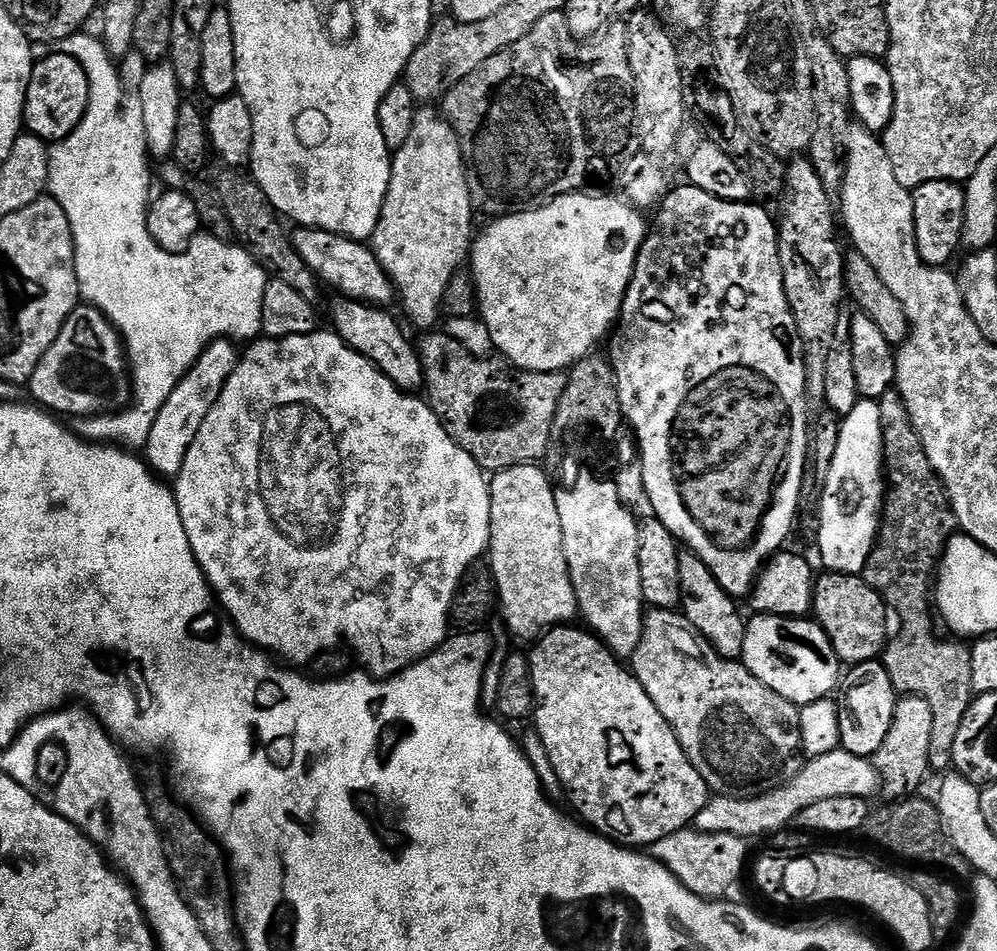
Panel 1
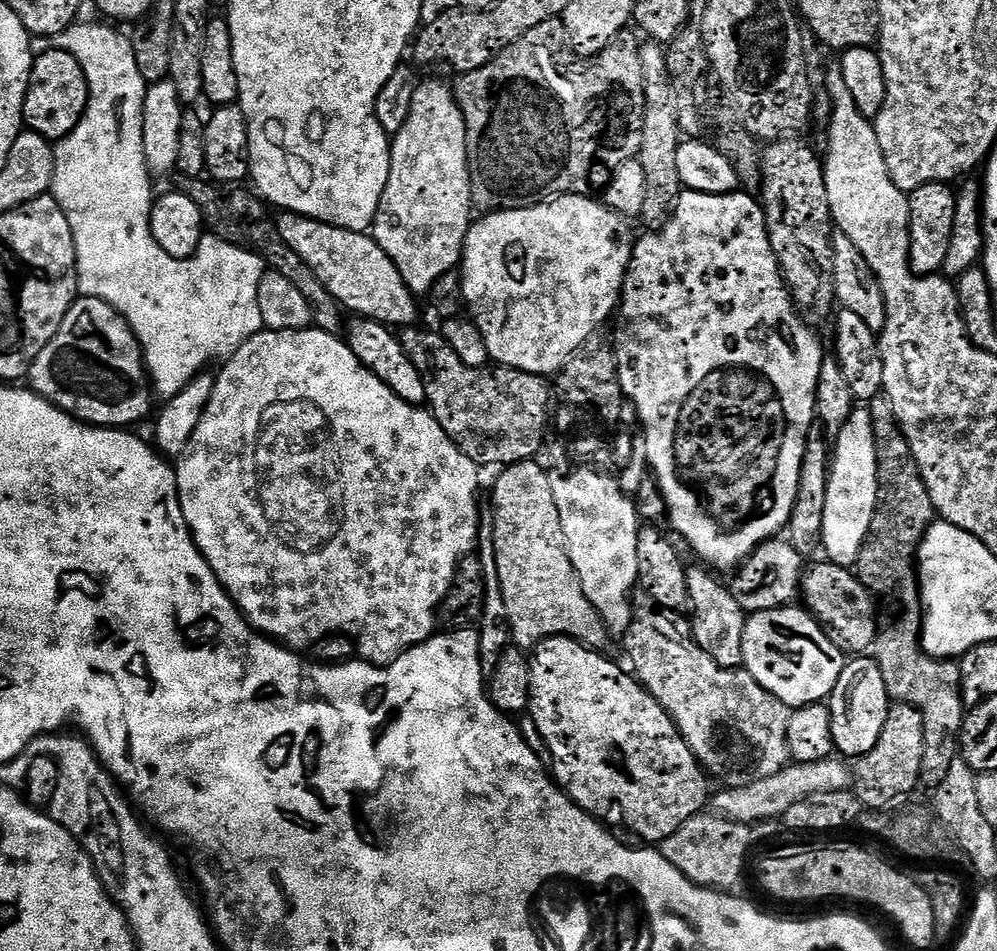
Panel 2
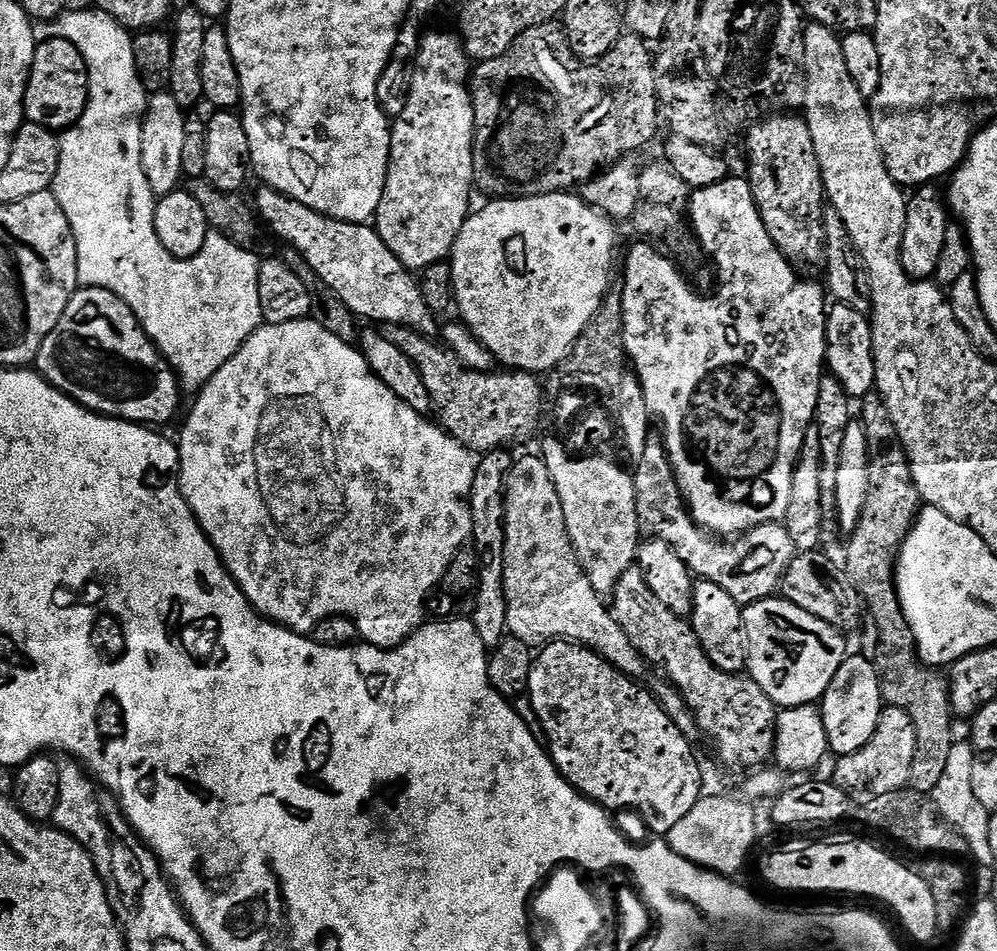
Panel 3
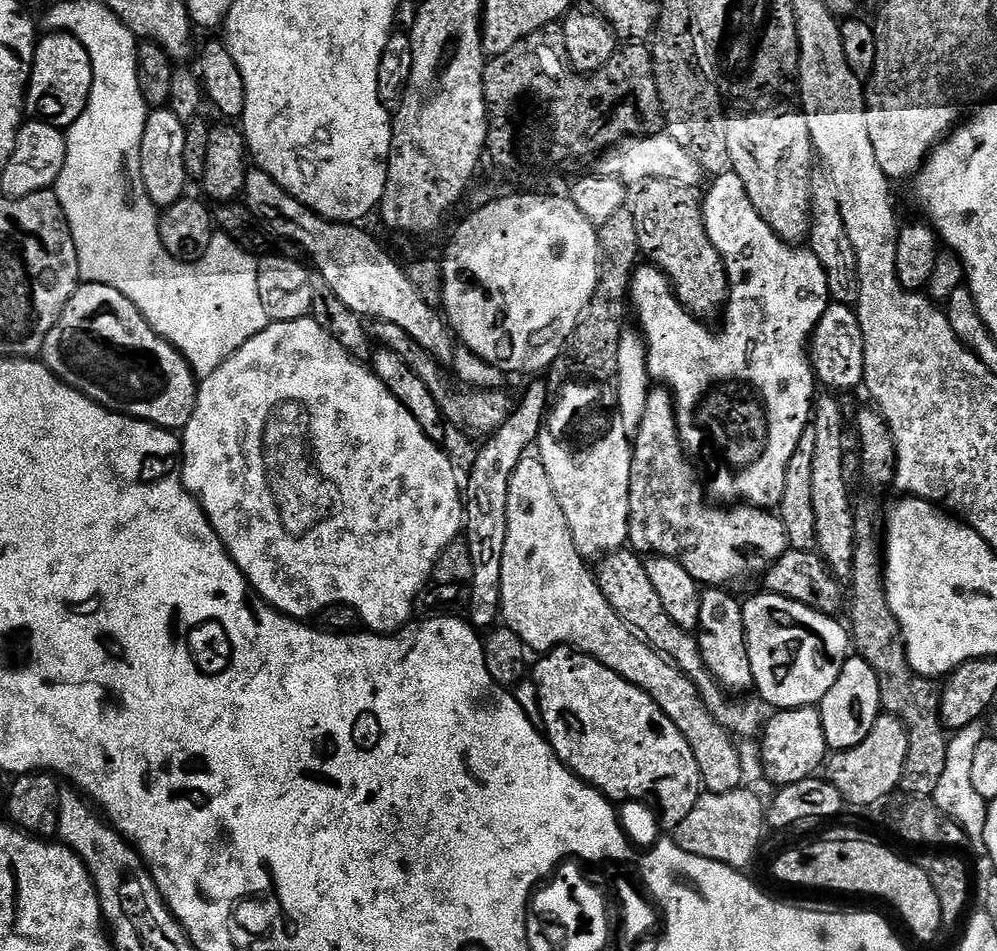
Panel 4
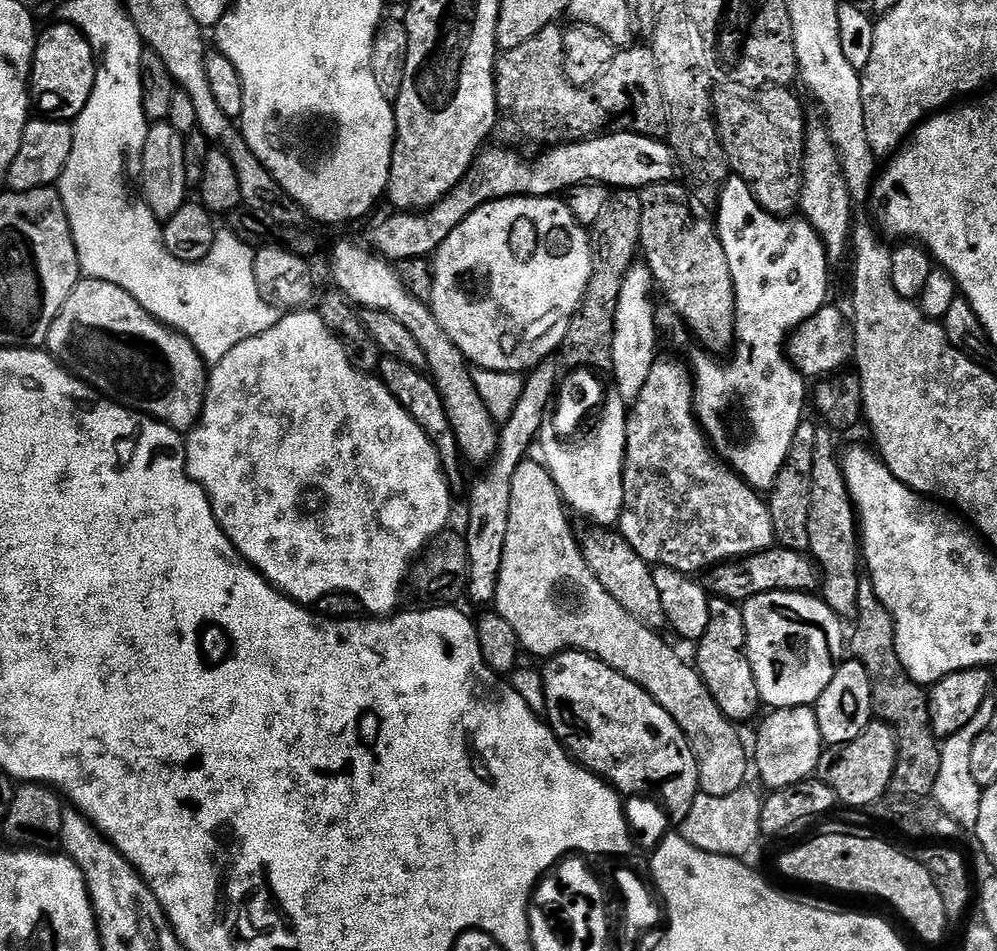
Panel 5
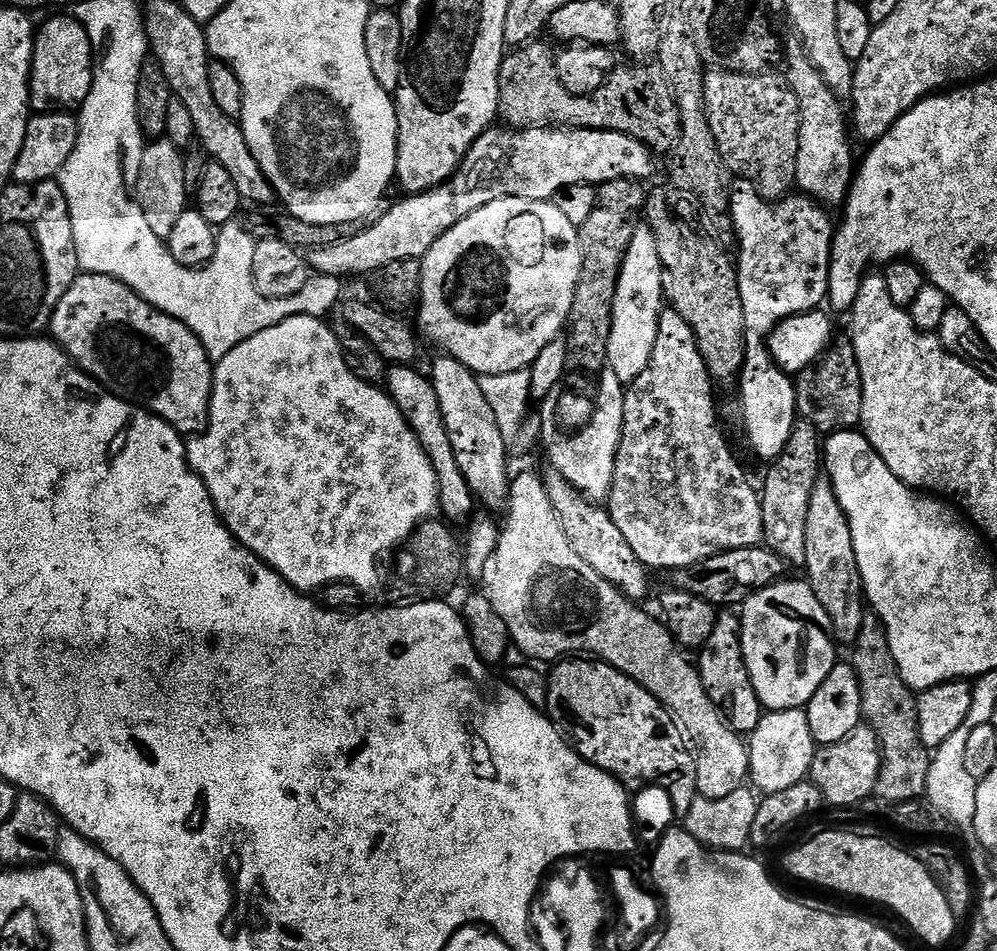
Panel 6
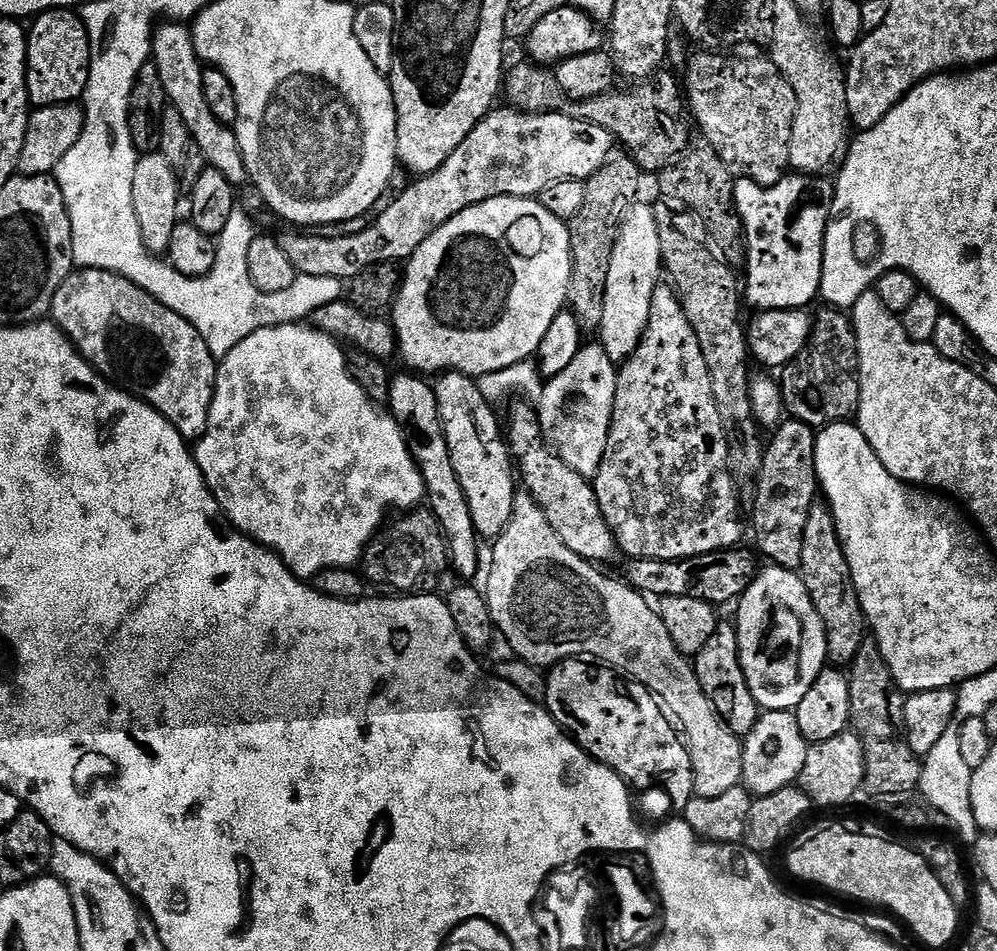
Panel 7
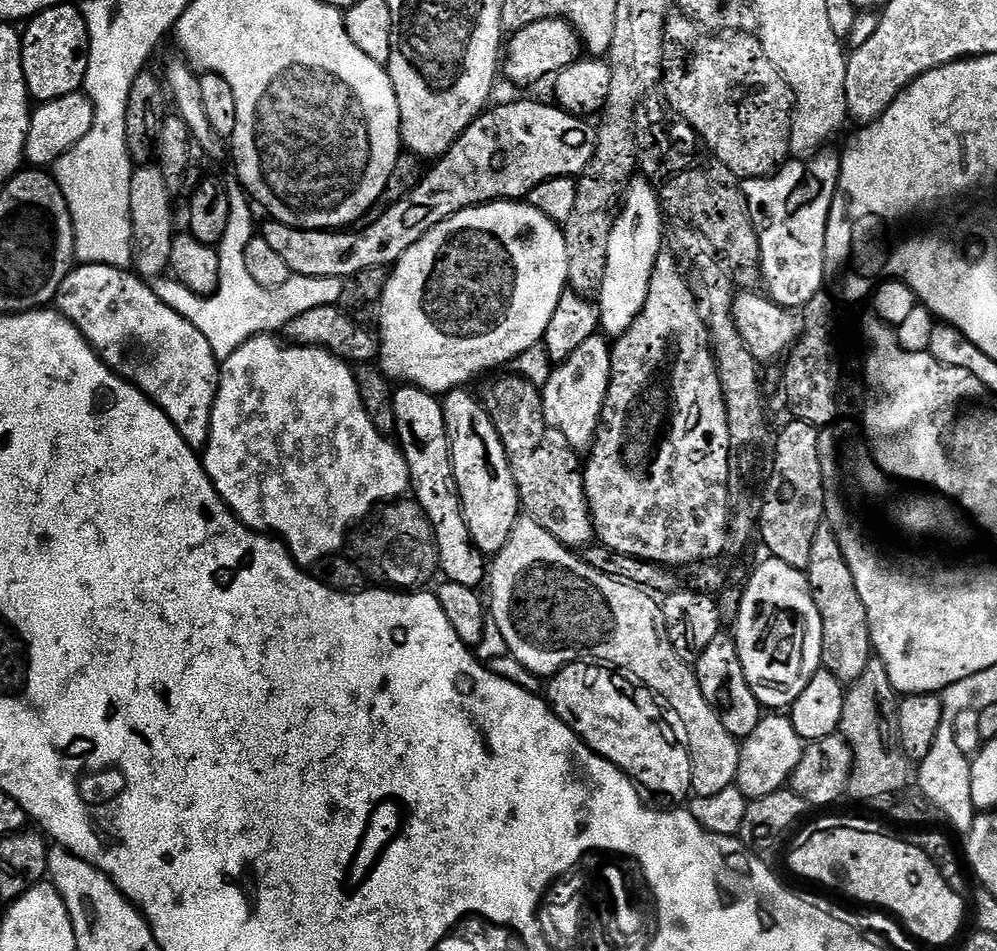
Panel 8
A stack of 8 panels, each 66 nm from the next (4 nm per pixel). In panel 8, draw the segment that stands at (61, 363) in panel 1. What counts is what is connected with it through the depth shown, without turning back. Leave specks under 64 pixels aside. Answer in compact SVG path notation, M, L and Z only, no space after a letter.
M80 264L79 266L73 267L72 271L69 272L68 277L62 282L62 286L58 290L54 304L58 311L88 339L89 346L100 355L107 368L111 368L117 376L123 376L125 380L135 384L141 392L145 392L145 394L147 394L147 396L167 414L170 418L170 422L174 422L178 434L182 434L182 438L190 445L190 447L197 450L203 450L203 448L207 446L208 439L210 438L210 426L212 425L212 411L214 410L214 402L216 401L216 395L218 394L218 386L220 385L221 361L216 359L216 355L210 346L210 342L206 342L206 338L202 338L200 331L198 331L189 320L182 318L174 310L170 310L170 306L166 306L166 302L162 302L162 298L158 298L156 289L151 283L145 282L132 270L115 268L109 264Z

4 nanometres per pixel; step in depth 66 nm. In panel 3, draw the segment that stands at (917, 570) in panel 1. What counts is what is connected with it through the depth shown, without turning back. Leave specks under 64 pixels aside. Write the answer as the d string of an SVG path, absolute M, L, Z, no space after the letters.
M873 390L859 401L858 423L866 434L868 493L856 529L847 537L848 549L844 552L842 567L864 601L863 651L876 665L880 699L887 707L906 710L918 734L918 750L914 750L908 788L916 794L931 794L945 773L954 743L948 676L925 664L916 653L916 639L896 592L896 561L912 523L920 514L922 501L910 474L908 455L879 392Z

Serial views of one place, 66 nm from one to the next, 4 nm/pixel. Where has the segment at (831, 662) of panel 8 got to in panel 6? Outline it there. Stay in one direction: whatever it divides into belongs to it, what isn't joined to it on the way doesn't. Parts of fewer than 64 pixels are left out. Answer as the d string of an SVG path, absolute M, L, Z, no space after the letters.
M826 478L818 479L814 494L810 494L810 510L806 510L805 548L802 571L808 575L805 576L806 583L811 586L812 593L828 615L831 635L841 645L855 645L866 619L866 604L862 599L848 519L834 494L832 483Z

